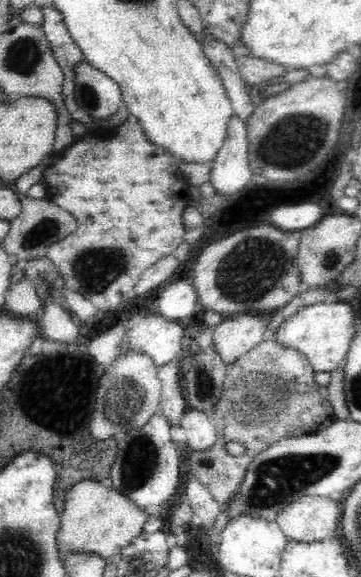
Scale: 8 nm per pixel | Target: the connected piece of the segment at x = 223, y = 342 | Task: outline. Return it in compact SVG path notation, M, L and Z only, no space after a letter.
M241 313L216 326L213 344L229 367L239 356L263 343L268 337L268 321L263 313Z

